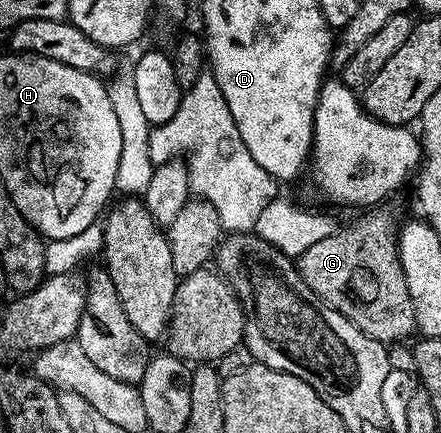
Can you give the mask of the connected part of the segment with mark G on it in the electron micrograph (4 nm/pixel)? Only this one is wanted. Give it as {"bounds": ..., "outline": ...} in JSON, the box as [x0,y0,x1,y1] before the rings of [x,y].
{"bounds":[295,207,417,343],"outline":[[[376,207],[365,217],[357,219],[353,225],[345,229],[337,228],[330,235],[318,239],[318,243],[310,243],[302,255],[295,258],[296,267],[299,269],[306,287],[316,296],[317,302],[323,303],[327,308],[338,311],[354,327],[358,327],[368,337],[375,341],[385,343],[400,343],[411,333],[417,332],[414,303],[410,299],[410,287],[406,287],[406,275],[402,271],[400,262],[400,242],[398,240],[398,221],[384,210]]]}

